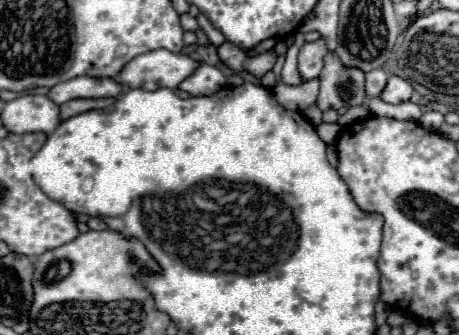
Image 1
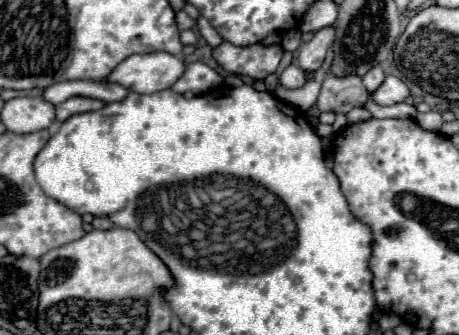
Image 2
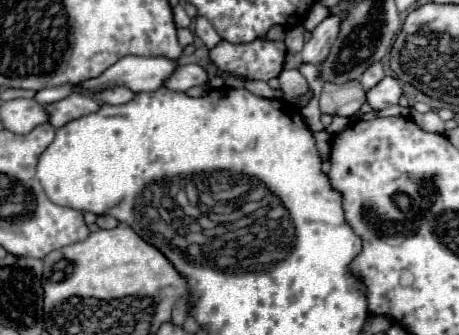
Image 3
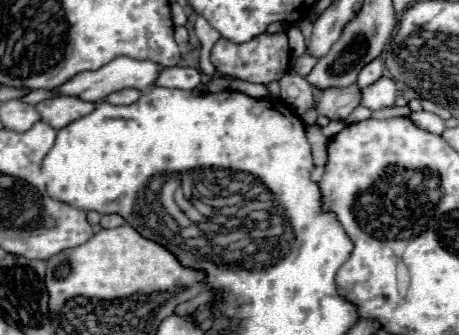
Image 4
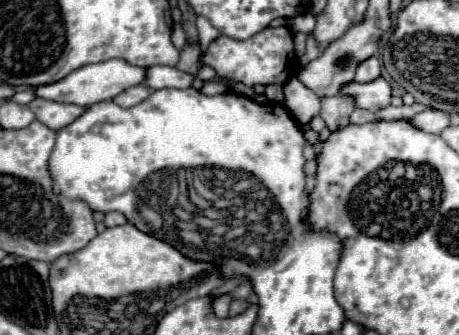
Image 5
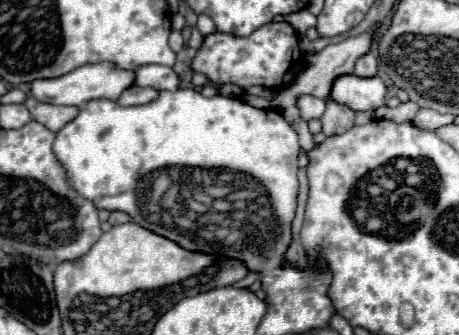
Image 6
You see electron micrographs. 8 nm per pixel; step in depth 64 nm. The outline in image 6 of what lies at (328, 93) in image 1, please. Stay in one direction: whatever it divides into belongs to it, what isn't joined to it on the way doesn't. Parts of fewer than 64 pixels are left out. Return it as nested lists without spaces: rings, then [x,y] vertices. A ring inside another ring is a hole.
[[[328,100],[326,112],[320,120],[322,120],[322,132],[326,136],[342,134],[354,126],[354,110],[344,104],[336,104],[334,100]]]

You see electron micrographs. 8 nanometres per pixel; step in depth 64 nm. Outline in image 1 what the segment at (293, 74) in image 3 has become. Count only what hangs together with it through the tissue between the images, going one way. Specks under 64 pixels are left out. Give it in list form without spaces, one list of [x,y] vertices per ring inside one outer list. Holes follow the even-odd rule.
[[[296,32],[294,36],[294,42],[288,46],[288,52],[286,52],[286,62],[284,62],[284,68],[282,68],[282,82],[284,84],[302,84],[302,78],[298,74],[298,68],[296,68],[296,56],[298,56],[298,50],[302,48],[304,44],[304,34],[302,32]]]

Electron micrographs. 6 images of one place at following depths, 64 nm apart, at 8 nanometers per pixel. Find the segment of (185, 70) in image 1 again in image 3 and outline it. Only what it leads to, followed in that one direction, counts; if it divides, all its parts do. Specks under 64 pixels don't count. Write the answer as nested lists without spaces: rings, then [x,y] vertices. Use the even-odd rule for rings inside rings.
[[[124,56],[98,78],[82,82],[82,88],[98,92],[114,86],[126,86],[136,94],[154,92],[156,88],[164,86],[176,68],[178,62],[164,56]]]

